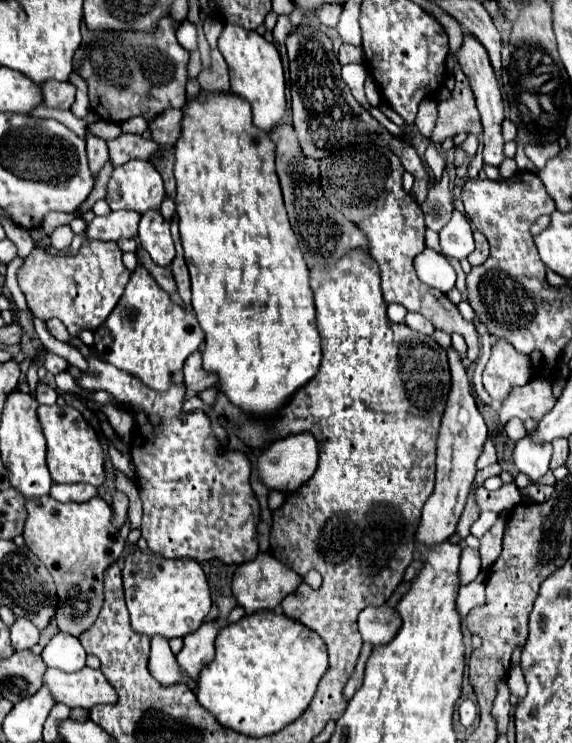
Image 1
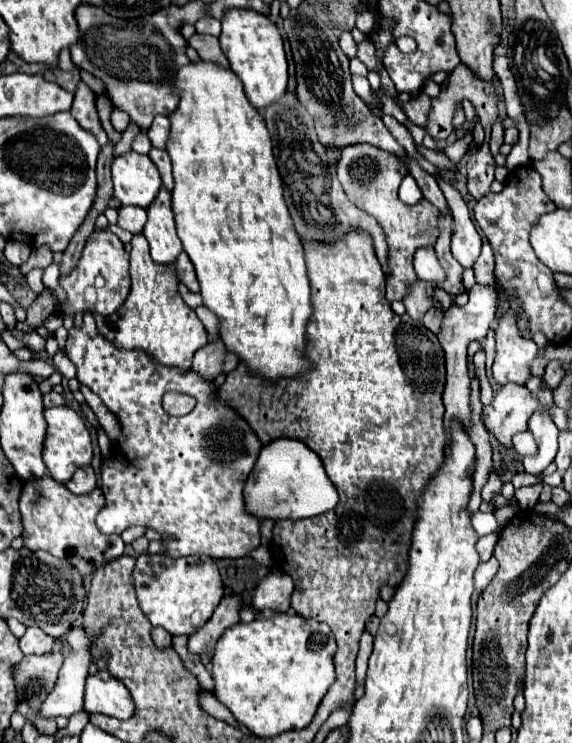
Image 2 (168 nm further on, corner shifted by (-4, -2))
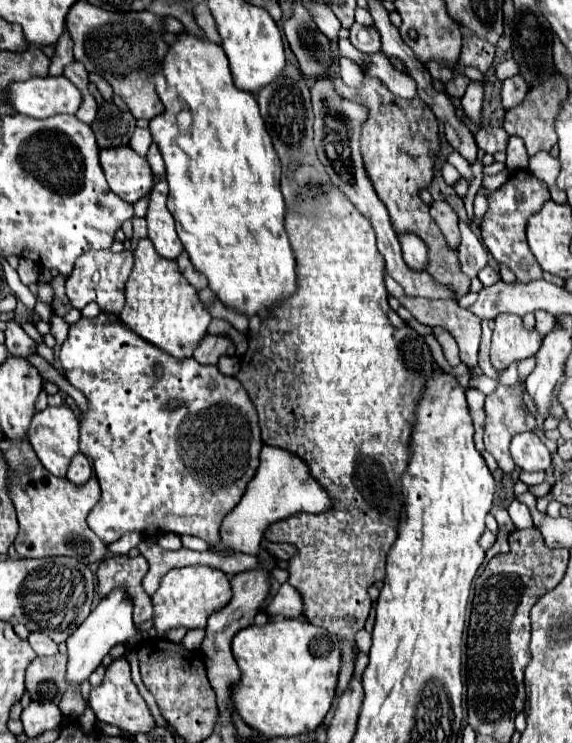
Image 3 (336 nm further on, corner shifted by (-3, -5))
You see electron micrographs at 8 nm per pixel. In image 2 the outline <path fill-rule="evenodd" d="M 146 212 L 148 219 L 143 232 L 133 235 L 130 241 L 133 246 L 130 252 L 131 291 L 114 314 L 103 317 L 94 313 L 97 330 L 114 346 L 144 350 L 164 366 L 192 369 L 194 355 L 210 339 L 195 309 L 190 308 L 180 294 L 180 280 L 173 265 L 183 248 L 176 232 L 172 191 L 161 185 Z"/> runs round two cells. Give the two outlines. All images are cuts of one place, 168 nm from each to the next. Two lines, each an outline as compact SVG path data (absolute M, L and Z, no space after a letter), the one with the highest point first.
M161 185L159 193L146 212L148 219L142 234L150 246L150 256L157 264L173 266L183 248L176 232L172 191Z
M142 233L133 235L130 244L133 246L130 252L131 291L114 314L103 317L94 313L97 330L114 346L144 350L164 366L192 369L197 350L210 342L207 331L195 309L183 300L175 267L152 260L150 246Z

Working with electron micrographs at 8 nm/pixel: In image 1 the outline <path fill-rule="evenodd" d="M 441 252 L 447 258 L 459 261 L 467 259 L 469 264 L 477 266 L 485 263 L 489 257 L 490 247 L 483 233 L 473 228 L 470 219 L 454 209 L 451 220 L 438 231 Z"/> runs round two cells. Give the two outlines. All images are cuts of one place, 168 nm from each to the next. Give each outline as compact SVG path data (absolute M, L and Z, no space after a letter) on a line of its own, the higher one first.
M454 209L451 220L442 230L438 231L441 252L447 258L456 258L459 261L467 259L467 256L475 248L473 226L470 219Z
M472 229L474 235L475 248L473 252L467 256L467 261L472 266L477 266L485 263L485 260L489 257L490 247L487 238L479 230Z

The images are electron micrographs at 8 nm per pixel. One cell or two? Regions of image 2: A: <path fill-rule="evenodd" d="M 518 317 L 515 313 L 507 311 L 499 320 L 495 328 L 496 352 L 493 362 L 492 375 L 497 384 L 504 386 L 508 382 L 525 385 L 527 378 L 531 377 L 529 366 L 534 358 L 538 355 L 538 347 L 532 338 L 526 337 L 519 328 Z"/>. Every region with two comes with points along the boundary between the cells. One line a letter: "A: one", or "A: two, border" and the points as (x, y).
A: one

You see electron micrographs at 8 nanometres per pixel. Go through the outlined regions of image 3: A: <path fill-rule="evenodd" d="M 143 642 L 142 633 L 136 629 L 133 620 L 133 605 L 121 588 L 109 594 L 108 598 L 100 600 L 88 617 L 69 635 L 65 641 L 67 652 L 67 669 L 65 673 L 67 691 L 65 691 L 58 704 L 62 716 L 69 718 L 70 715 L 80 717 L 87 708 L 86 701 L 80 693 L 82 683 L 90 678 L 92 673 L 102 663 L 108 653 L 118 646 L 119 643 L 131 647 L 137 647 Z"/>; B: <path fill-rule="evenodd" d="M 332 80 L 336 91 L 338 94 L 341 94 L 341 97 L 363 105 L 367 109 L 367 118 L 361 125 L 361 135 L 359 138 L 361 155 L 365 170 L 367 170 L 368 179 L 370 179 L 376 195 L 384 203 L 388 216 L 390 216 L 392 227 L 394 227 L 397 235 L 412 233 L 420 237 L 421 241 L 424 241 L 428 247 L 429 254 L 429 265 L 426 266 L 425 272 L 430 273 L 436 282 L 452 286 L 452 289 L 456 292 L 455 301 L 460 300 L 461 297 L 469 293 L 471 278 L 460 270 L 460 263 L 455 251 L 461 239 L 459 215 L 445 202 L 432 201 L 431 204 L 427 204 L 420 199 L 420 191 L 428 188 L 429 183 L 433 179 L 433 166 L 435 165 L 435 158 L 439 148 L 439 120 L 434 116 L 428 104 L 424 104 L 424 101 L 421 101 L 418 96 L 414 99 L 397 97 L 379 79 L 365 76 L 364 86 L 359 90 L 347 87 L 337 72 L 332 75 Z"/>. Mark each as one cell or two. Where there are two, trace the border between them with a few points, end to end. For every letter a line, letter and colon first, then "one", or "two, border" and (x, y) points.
A: one
B: two, border (429, 204), (429, 214), (444, 239), (454, 248)

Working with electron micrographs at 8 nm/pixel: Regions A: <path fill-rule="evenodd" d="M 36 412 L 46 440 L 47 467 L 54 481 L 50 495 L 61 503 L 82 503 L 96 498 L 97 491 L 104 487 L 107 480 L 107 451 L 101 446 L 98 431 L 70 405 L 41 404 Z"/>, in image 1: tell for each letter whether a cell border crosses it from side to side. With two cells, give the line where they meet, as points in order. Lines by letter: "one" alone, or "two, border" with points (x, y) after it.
A: two, border (54, 483), (89, 483), (98, 489)

